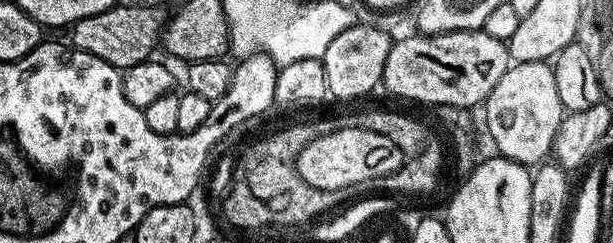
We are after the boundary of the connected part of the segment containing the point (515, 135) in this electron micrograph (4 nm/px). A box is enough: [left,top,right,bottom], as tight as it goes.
[484,62,564,165]

